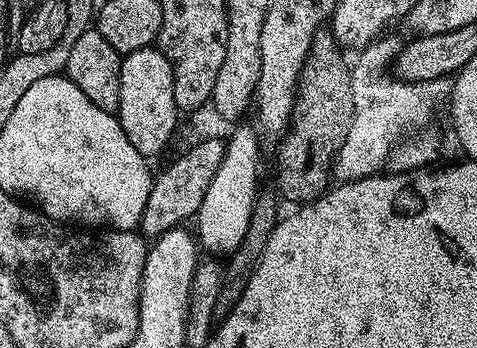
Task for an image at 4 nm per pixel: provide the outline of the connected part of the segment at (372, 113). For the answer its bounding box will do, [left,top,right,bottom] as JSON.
[332,35,451,181]

